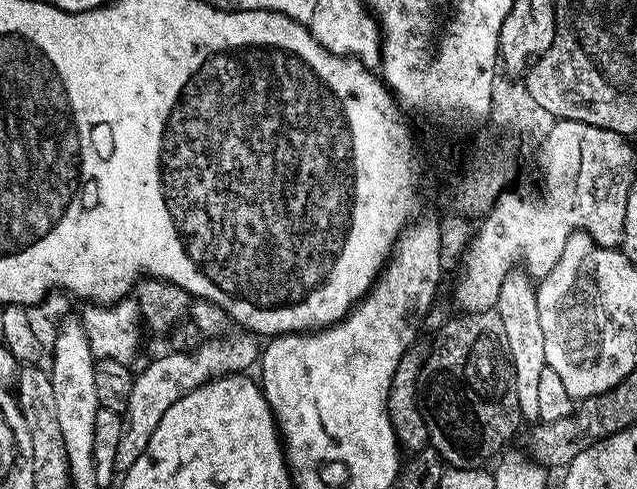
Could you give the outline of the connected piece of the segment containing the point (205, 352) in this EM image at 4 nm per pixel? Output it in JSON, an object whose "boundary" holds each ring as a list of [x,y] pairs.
{"boundary":[[[232,331],[227,335],[205,339],[204,342],[189,353],[165,352],[165,357],[152,361],[141,373],[135,374],[130,391],[130,403],[123,413],[124,430],[122,439],[118,439],[117,470],[127,471],[138,463],[138,455],[146,451],[154,427],[162,423],[162,415],[174,407],[189,393],[219,377],[229,377],[231,373],[244,373],[260,360],[262,345],[248,331]]]}

